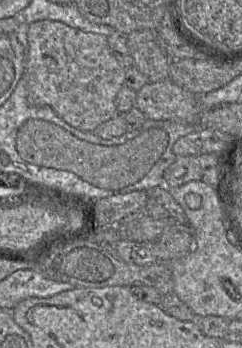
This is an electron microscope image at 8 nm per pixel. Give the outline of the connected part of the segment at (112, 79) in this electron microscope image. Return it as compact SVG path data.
M39 20L27 30L28 60L25 64L27 99L34 106L49 106L61 119L81 131L95 128L117 114L115 98L124 85L125 68L112 55L107 37L72 28L53 20Z

